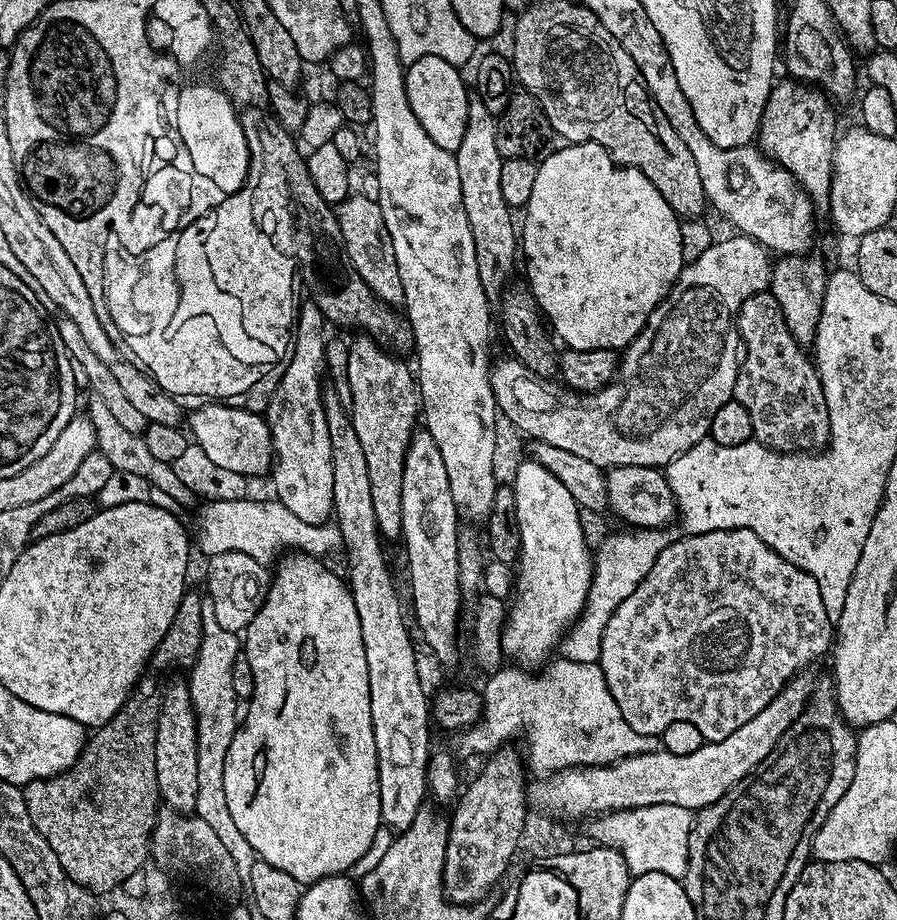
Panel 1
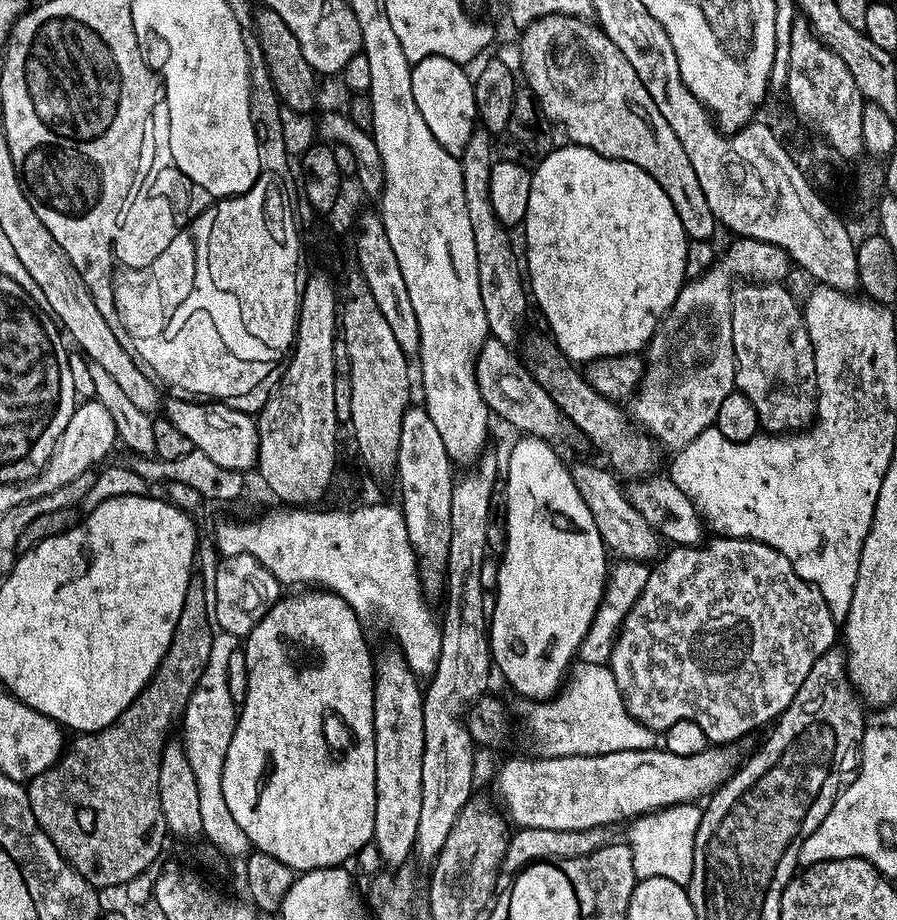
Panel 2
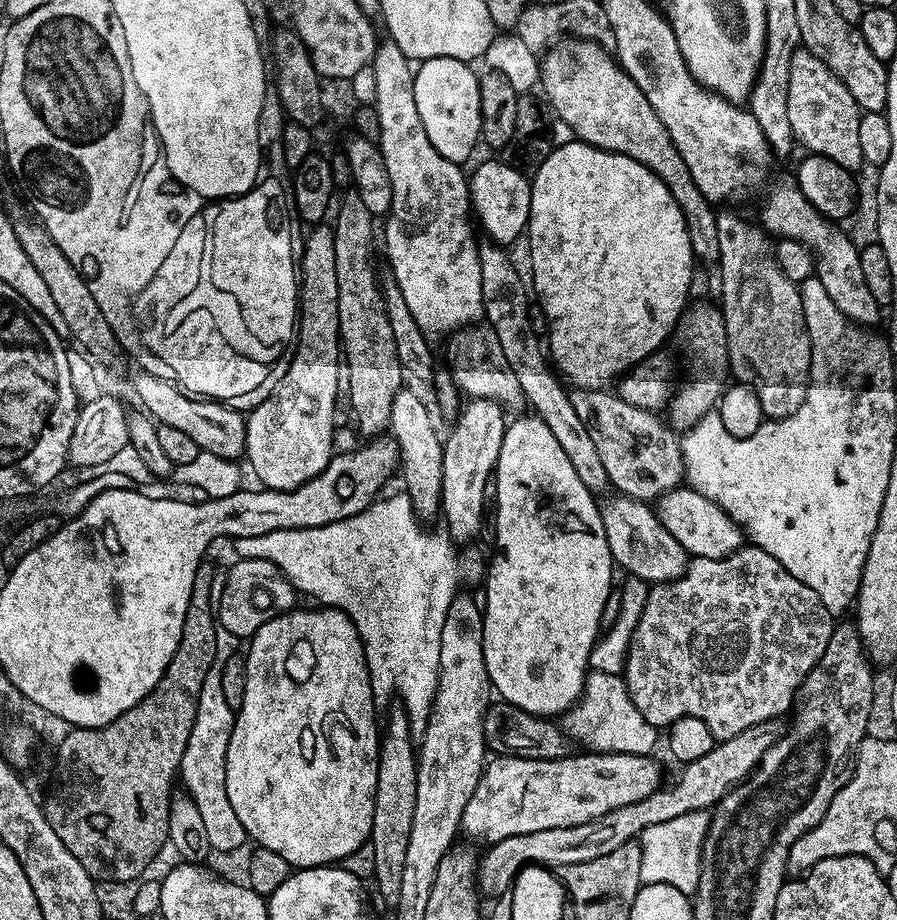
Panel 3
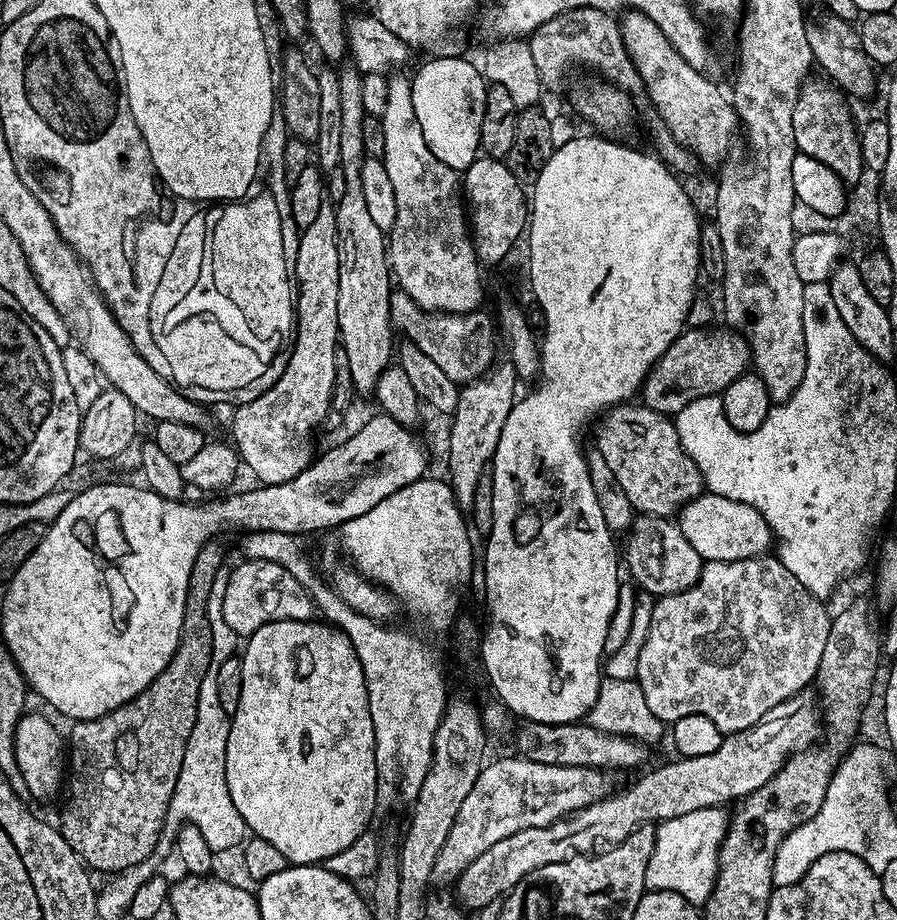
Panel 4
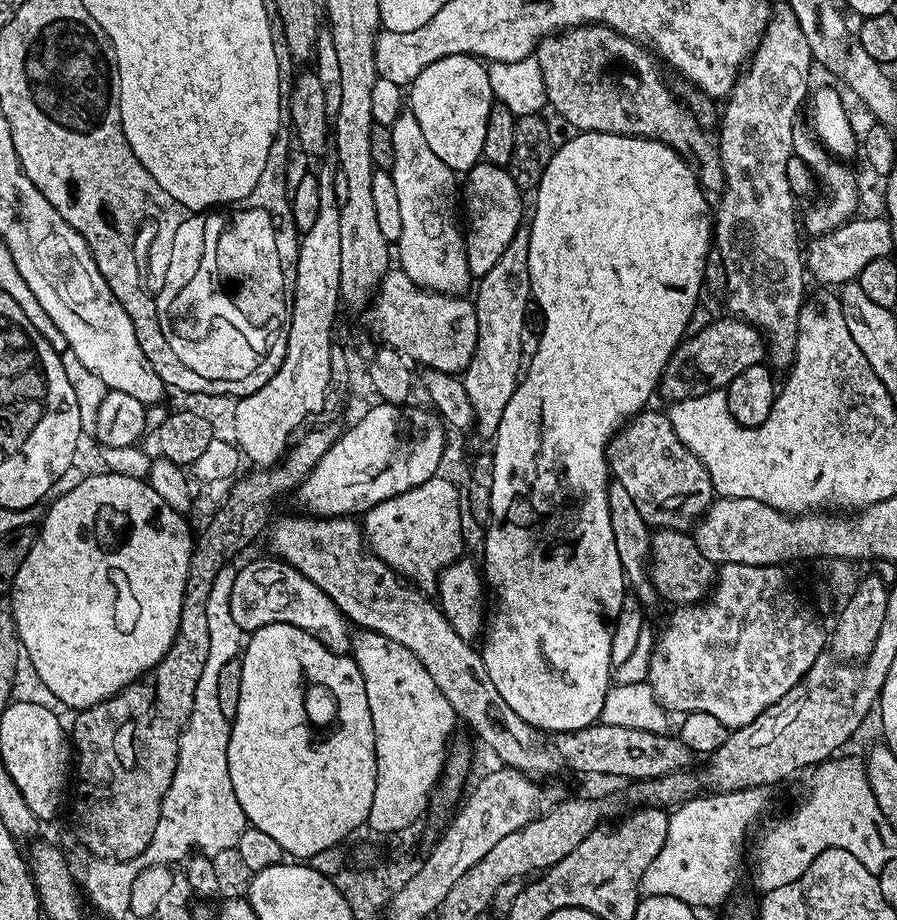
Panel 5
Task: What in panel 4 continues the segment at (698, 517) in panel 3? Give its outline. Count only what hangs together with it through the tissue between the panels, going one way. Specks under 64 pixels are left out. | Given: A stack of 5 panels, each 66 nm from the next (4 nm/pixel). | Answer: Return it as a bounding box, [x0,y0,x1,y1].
[678,492,774,563]

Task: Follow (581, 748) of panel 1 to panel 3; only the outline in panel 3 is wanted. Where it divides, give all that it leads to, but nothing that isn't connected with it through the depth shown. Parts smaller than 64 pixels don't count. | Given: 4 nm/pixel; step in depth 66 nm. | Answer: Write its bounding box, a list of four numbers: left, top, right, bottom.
[562,671,658,754]

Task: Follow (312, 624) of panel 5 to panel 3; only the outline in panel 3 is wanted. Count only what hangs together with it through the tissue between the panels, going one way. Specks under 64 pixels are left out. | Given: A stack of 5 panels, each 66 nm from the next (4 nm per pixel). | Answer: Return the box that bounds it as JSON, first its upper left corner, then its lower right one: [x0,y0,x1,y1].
[218,560,298,638]

